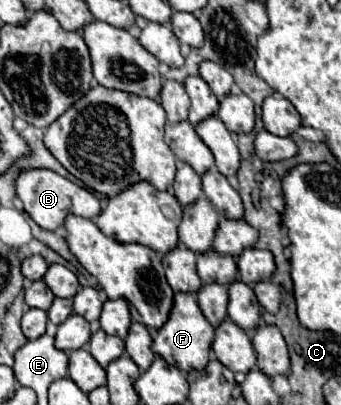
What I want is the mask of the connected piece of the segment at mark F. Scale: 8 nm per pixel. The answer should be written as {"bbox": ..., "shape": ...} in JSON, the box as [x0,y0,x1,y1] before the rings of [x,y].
{"bbox":[153,293,215,373],"shape":[[[175,293],[175,305],[171,311],[169,321],[153,333],[153,353],[161,355],[169,365],[177,367],[183,373],[193,369],[203,371],[211,359],[211,343],[215,339],[213,325],[203,317],[197,297],[193,293]]]}

